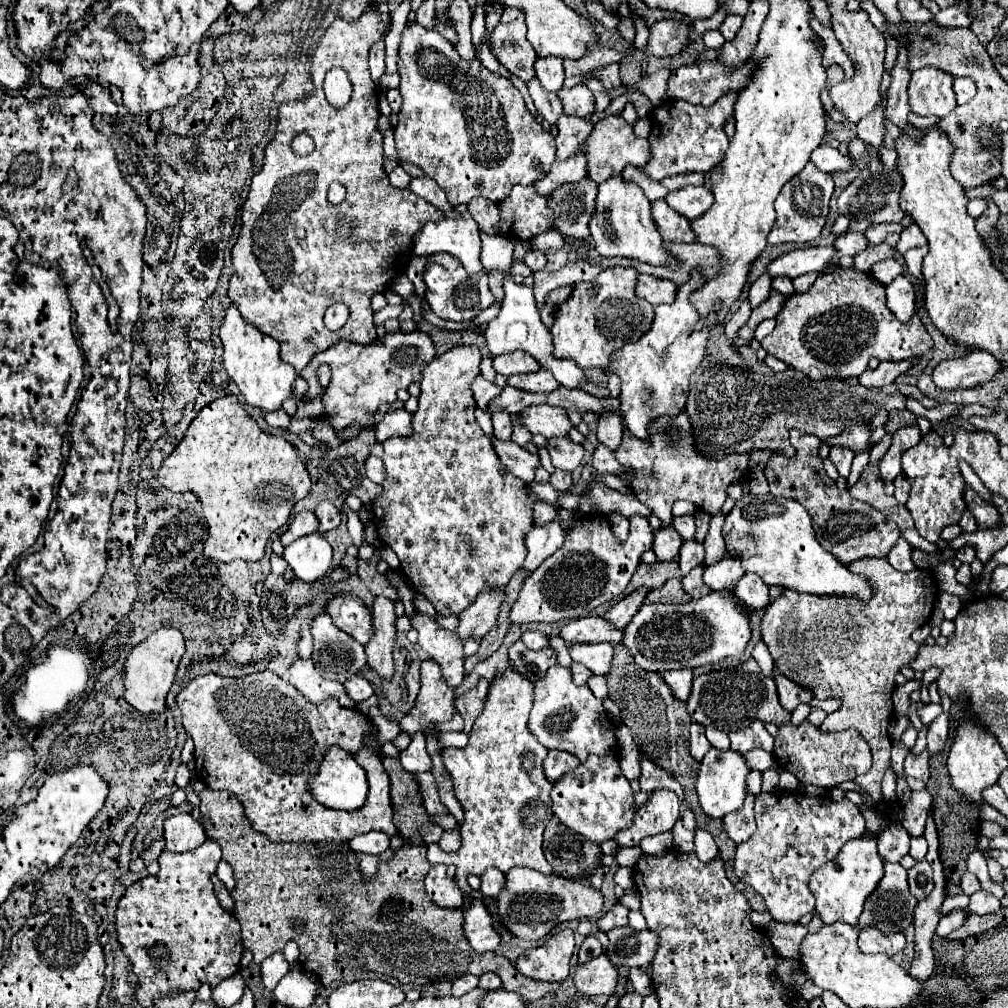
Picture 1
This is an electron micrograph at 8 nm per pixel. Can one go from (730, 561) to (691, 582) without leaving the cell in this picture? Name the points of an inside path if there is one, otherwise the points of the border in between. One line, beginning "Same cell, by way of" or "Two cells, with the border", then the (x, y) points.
Two cells, with the border (706, 566), (702, 579), (703, 582), (707, 584), (707, 586), (709, 586), (709, 588), (711, 588), (712, 591)

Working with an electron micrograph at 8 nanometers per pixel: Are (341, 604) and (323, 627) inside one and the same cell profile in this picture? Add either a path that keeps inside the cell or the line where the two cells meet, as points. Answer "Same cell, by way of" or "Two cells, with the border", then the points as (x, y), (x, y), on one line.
Two cells, with the border (326, 613), (331, 617), (331, 620), (334, 621), (335, 626), (339, 630), (346, 632), (359, 644), (364, 645)

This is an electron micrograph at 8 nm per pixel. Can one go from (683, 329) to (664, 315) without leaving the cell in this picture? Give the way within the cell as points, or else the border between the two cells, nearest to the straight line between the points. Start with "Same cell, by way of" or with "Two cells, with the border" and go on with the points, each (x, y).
Same cell, by way of (673, 326)

